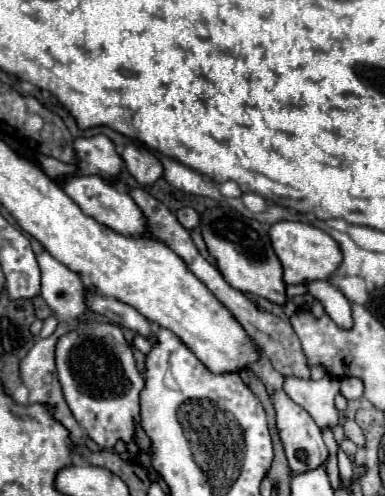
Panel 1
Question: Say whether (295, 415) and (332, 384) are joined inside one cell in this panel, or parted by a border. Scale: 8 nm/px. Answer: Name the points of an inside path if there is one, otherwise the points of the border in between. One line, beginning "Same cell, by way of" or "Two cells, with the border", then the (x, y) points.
Two cells, with the border (283, 389), (297, 405), (302, 406), (314, 418), (314, 422), (322, 429)

